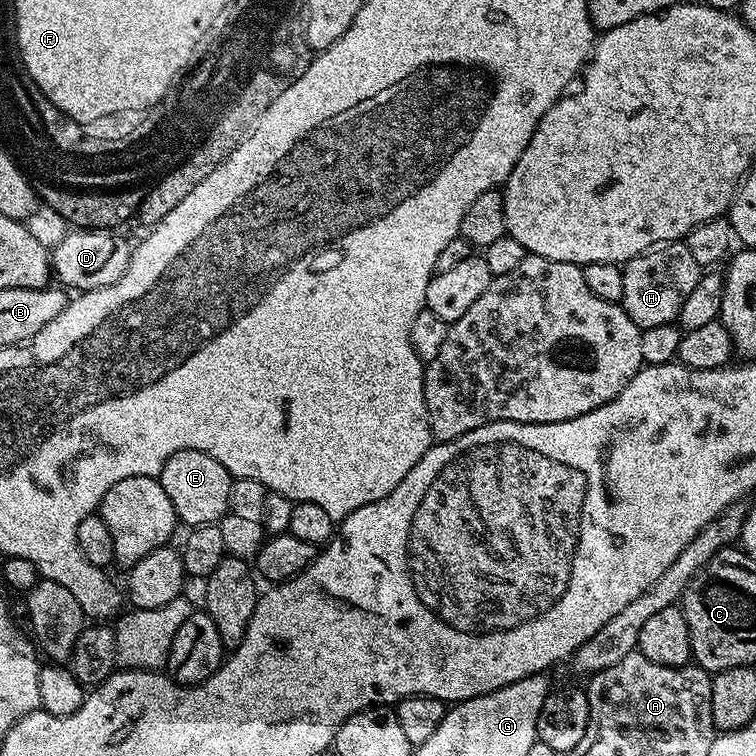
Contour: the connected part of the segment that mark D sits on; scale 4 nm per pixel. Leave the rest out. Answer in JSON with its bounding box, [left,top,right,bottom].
[50,229,133,292]

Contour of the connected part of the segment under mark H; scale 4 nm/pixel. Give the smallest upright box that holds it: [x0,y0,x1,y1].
[620,242,702,330]

